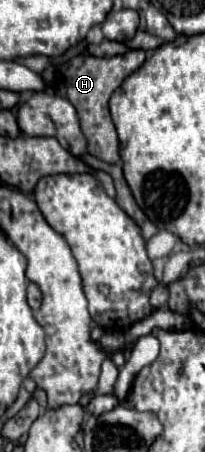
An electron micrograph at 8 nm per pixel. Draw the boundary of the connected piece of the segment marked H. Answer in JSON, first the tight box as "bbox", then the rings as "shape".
{"bbox":[56,50,146,164],"shape":[[[128,50],[126,54],[112,56],[112,58],[98,58],[98,56],[76,56],[68,62],[68,68],[62,70],[62,78],[58,82],[56,92],[72,102],[72,106],[78,112],[82,132],[88,142],[88,154],[96,156],[98,160],[116,164],[120,162],[120,148],[118,148],[118,136],[114,130],[114,122],[110,118],[108,100],[110,94],[122,84],[122,80],[140,68],[140,64],[146,60],[144,50]]]}

